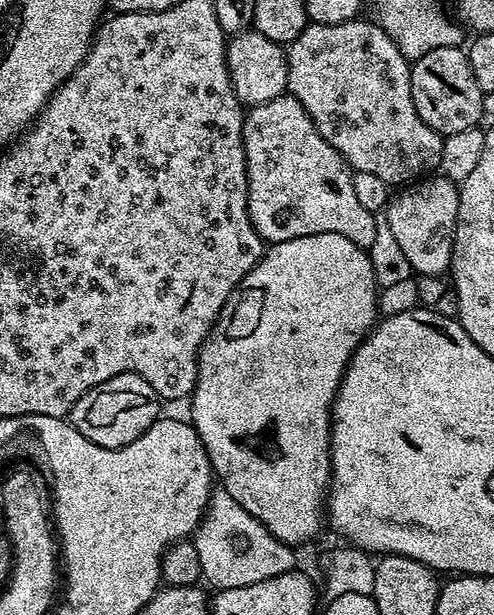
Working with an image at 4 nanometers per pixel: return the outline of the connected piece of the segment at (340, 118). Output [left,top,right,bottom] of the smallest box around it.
[284,18,443,186]

